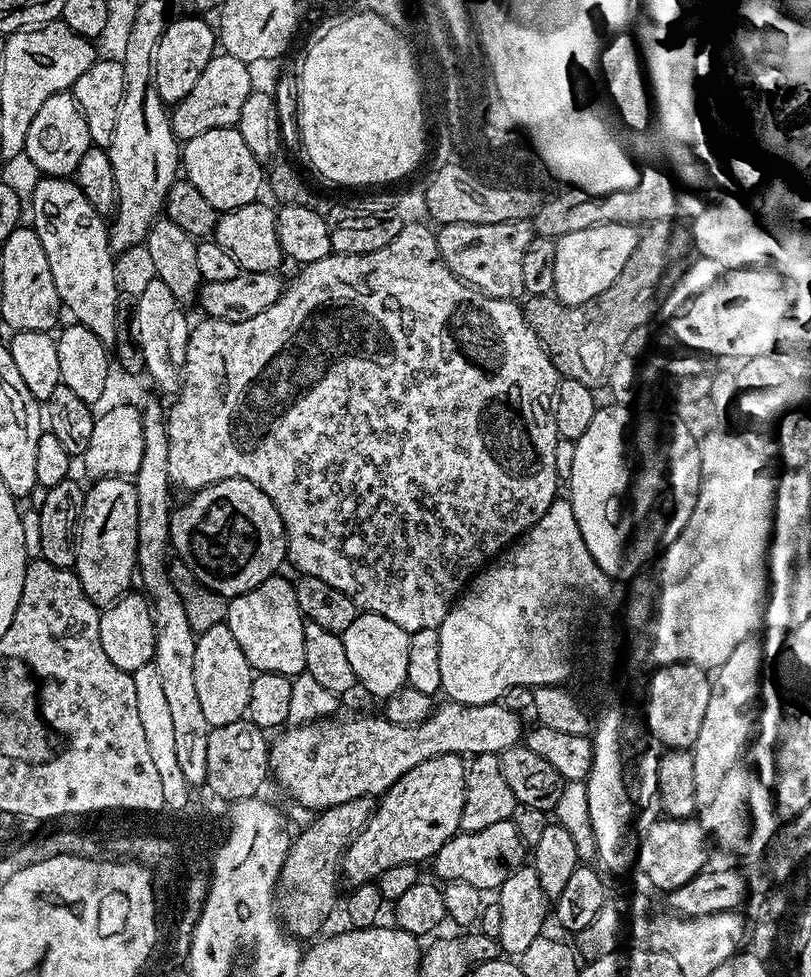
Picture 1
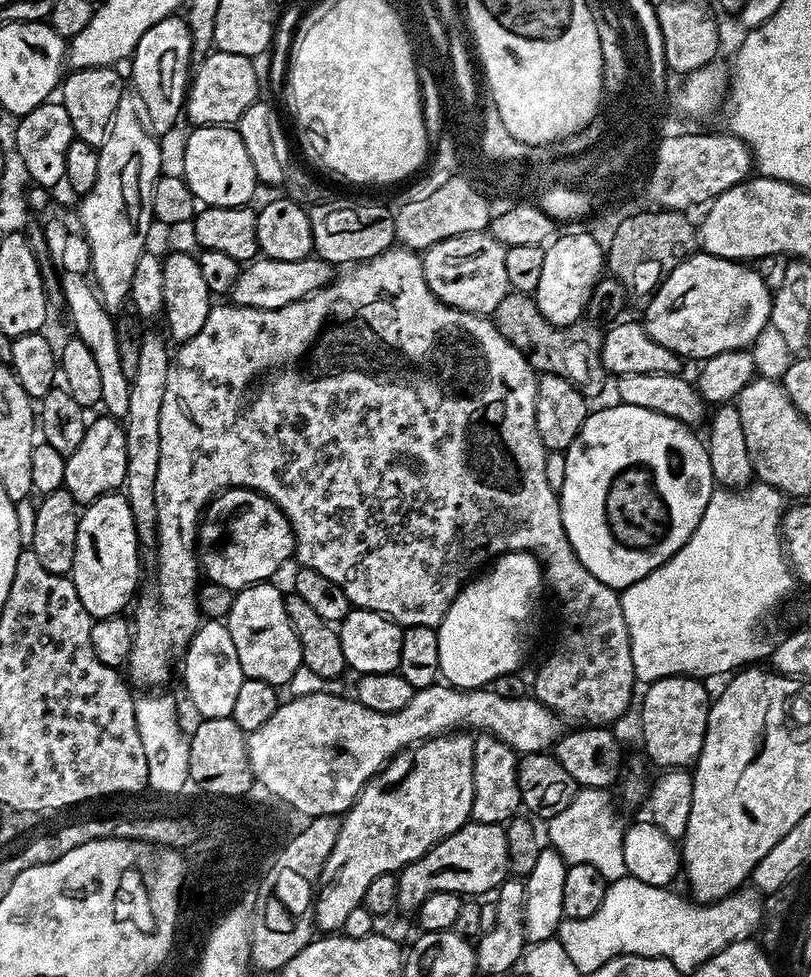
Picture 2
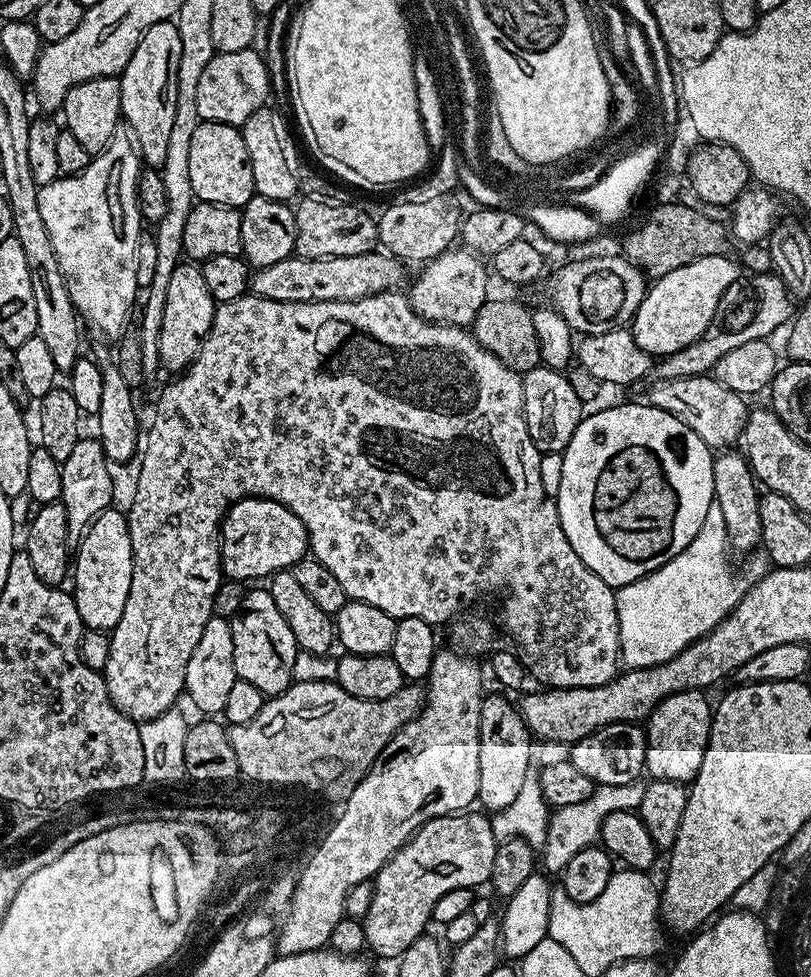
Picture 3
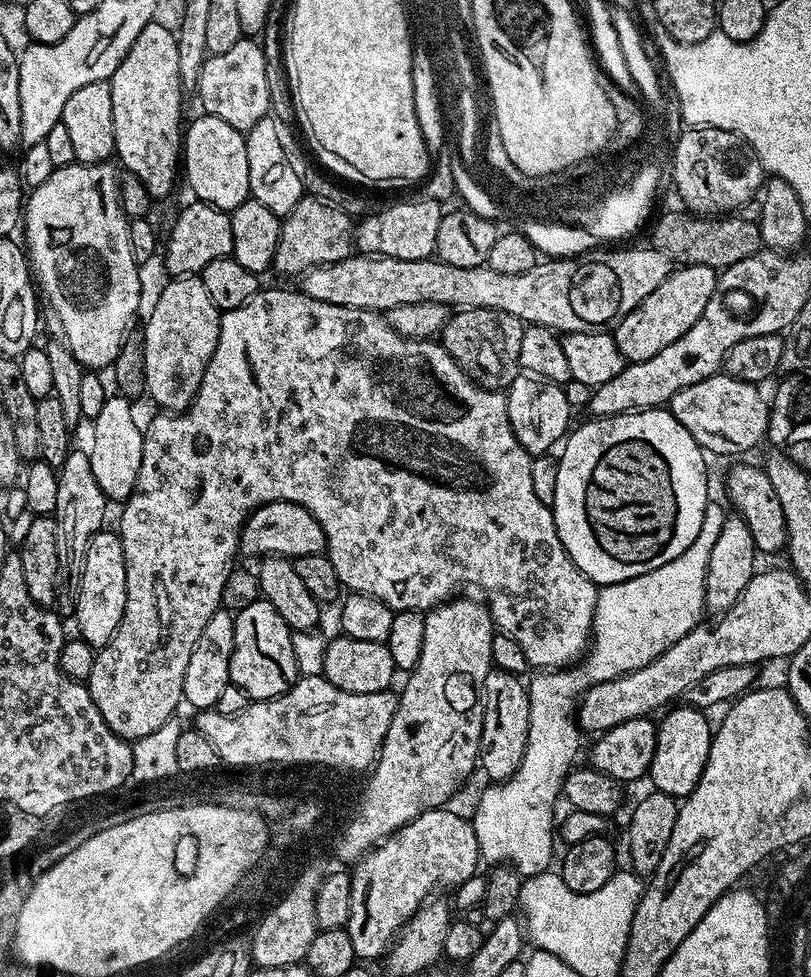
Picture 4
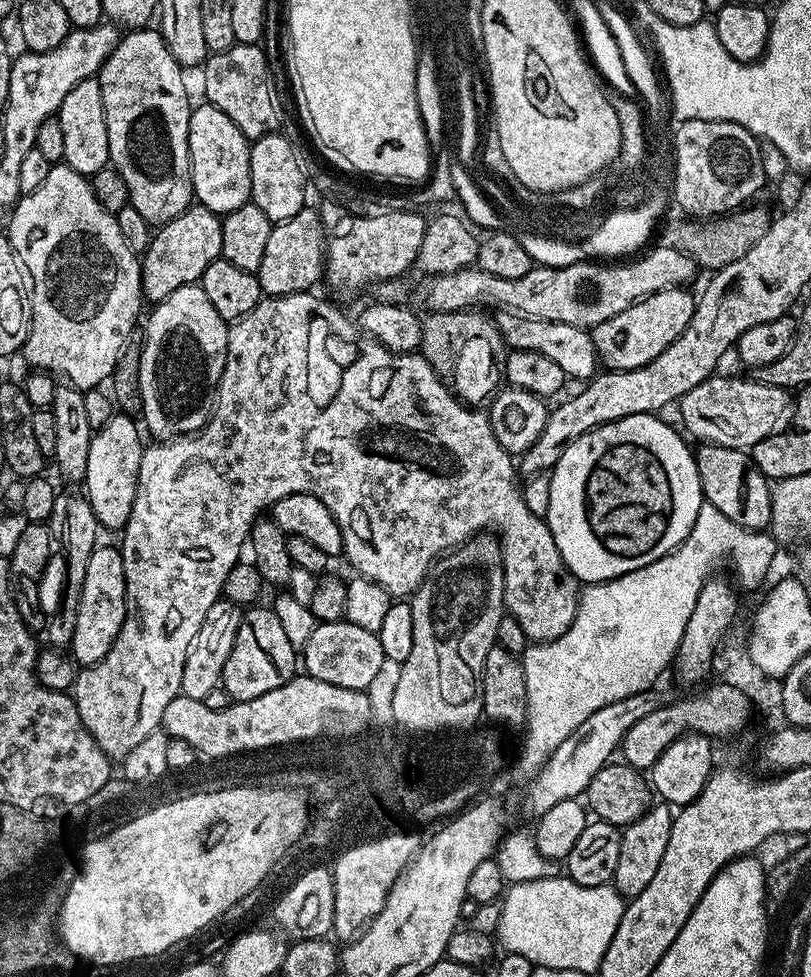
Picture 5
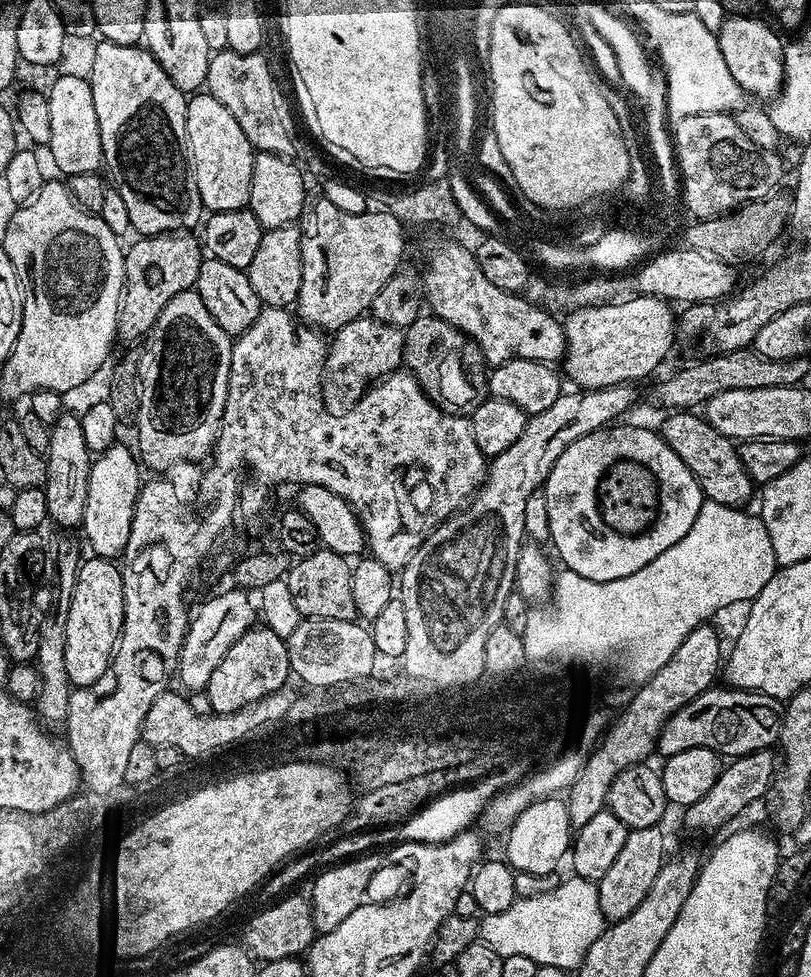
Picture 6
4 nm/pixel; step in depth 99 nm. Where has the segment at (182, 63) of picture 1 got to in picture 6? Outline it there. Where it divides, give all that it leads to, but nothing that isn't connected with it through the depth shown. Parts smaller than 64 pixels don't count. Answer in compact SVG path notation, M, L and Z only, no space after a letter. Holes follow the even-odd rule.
M101 39L94 50L94 70L90 79L106 172L108 168L111 187L116 188L118 194L122 194L122 202L126 202L126 214L130 214L133 233L160 236L163 232L195 229L195 224L197 227L201 223L206 209L200 201L188 155L186 110L189 97L178 86L174 86L170 74L162 70L147 48L134 44L115 44Z

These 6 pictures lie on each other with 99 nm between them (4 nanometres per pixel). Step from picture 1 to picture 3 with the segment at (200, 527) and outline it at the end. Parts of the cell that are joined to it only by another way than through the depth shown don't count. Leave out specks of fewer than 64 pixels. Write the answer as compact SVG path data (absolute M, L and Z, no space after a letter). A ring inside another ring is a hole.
M245 498L228 509L226 520L232 523L232 532L237 536L236 544L220 545L222 572L227 579L249 582L255 576L266 578L275 571L291 569L309 555L307 526L279 500Z

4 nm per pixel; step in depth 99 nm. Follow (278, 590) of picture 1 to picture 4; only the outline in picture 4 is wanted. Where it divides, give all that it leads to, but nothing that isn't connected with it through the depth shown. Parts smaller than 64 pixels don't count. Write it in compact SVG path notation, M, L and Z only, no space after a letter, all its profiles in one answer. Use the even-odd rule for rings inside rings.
M259 598L252 605L243 605L235 613L234 650L230 654L229 681L245 692L249 701L272 700L290 690L298 679L294 646L291 645L293 629L270 606Z

